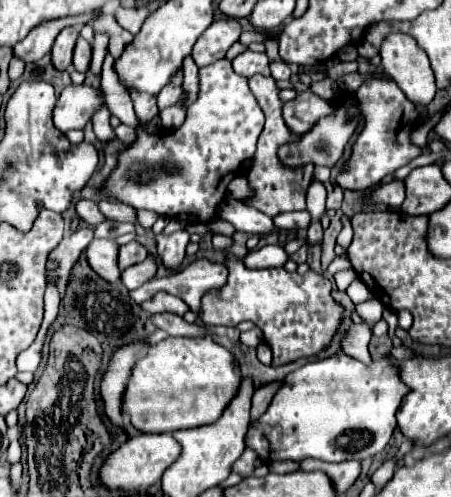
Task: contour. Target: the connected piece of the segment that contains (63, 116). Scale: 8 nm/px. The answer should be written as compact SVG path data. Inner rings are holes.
M71 83L61 91L55 103L53 123L61 133L67 133L71 129L83 129L103 105L105 99L101 89L87 83Z

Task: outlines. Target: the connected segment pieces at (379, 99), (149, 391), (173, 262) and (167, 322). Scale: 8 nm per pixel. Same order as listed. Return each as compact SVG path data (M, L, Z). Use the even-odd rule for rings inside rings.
M371 79L357 89L357 97L363 103L365 127L353 143L353 155L347 161L347 173L337 177L337 183L343 189L351 191L361 191L377 185L385 175L407 165L421 153L421 149L409 141L409 133L405 131L417 121L415 107L393 81Z
M167 337L149 345L147 355L133 367L121 411L129 415L131 399L151 401L151 409L139 405L137 413L129 415L131 425L139 429L140 435L163 435L175 429L207 425L217 421L233 399L239 379L241 373L235 357L211 337Z
M175 231L173 235L157 235L157 253L159 261L165 269L177 271L177 267L185 261L185 247L189 243L187 231Z
M159 313L159 315L149 315L149 319L155 323L157 329L163 329L167 335L203 335L205 329L199 325L191 325L183 321L179 315L171 313Z

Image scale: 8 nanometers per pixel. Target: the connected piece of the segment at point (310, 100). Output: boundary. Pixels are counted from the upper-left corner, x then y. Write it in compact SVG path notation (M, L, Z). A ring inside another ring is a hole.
M305 91L299 93L293 101L287 101L283 105L283 119L285 125L295 133L295 135L303 135L305 131L311 129L311 125L323 117L329 115L331 107L327 101L323 101L319 95Z

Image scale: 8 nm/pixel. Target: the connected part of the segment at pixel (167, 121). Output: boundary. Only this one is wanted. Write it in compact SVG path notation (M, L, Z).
M181 101L169 109L163 109L159 115L165 129L177 129L185 121L185 109L181 107Z

